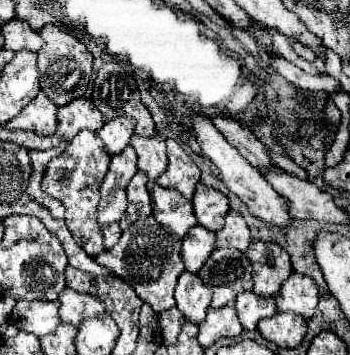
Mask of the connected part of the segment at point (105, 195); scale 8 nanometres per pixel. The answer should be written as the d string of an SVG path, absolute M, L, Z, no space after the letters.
M132 146L112 156L110 170L100 186L102 200L98 204L98 224L104 232L104 246L112 248L120 238L120 218L126 212L126 184L138 172L136 152Z

